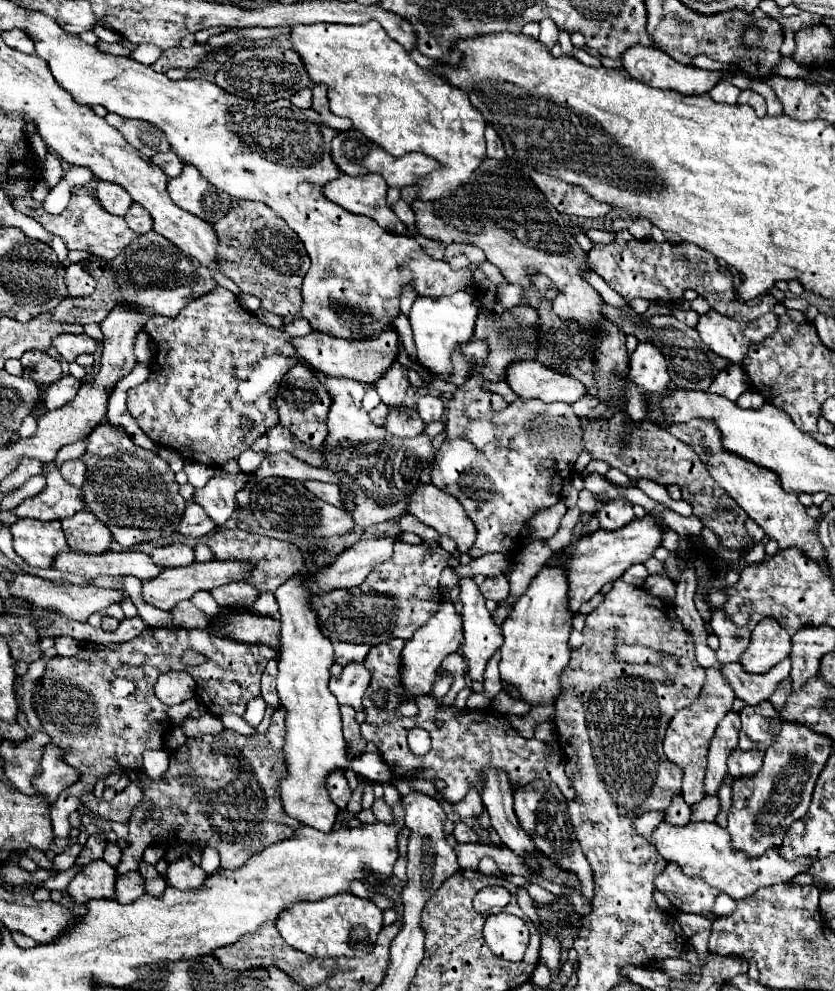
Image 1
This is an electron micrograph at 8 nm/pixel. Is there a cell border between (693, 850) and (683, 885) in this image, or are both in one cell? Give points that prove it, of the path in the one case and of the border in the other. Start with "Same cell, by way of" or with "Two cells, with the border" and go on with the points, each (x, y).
Two cells, with the border (667, 862), (679, 864), (684, 874), (701, 878), (707, 885), (721, 890), (721, 893)

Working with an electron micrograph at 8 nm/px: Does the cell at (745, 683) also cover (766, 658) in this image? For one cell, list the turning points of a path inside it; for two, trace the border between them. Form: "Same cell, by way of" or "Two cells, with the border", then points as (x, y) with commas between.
Two cells, with the border (738, 663), (750, 674), (765, 674), (776, 666), (778, 662), (790, 657)

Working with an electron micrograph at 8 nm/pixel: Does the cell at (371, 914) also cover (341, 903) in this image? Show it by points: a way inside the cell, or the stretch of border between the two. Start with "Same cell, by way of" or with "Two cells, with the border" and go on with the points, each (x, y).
Same cell, by way of (357, 909)

